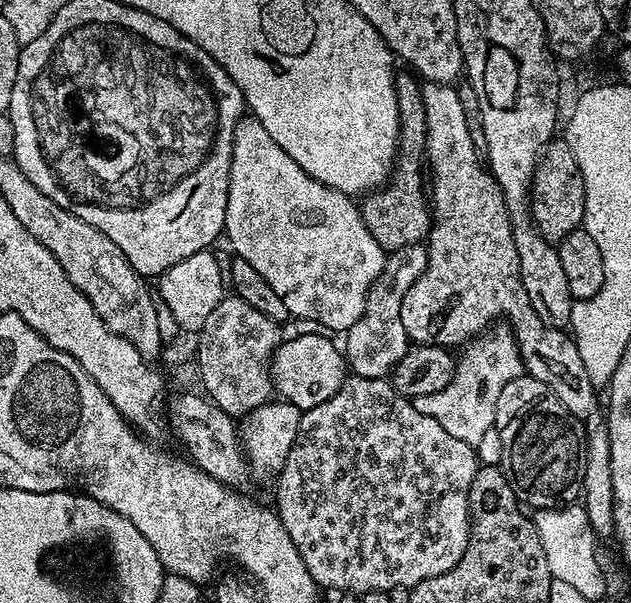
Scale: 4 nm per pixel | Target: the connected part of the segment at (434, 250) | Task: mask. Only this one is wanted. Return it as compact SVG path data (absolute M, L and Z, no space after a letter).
M425 83L422 87L422 106L426 106L426 146L424 147L424 155L426 157L426 172L430 177L432 228L428 232L426 241L428 268L418 278L418 282L414 282L414 286L410 286L410 290L406 290L406 294L402 298L402 326L406 330L409 341L412 344L442 344L445 346L457 344L457 346L460 346L471 340L473 336L485 331L493 322L503 318L510 325L512 331L516 333L516 340L520 343L520 355L524 358L524 367L527 375L533 376L538 382L546 385L556 396L556 404L563 411L569 412L571 416L576 417L577 421L585 422L584 420L594 419L596 416L596 392L598 392L598 388L597 385L590 382L590 374L586 374L586 366L582 366L582 358L578 355L578 346L575 340L572 339L567 331L546 326L546 322L542 322L542 318L538 318L538 314L534 314L534 306L530 302L530 294L526 294L526 286L522 286L520 267L518 266L518 246L514 246L514 234L510 226L510 214L506 210L504 195L498 186L498 182L492 177L491 172L488 171L485 161L482 159L481 149L476 148L474 146L474 138L470 138L470 130L466 126L466 110L462 110L459 91L449 84Z

